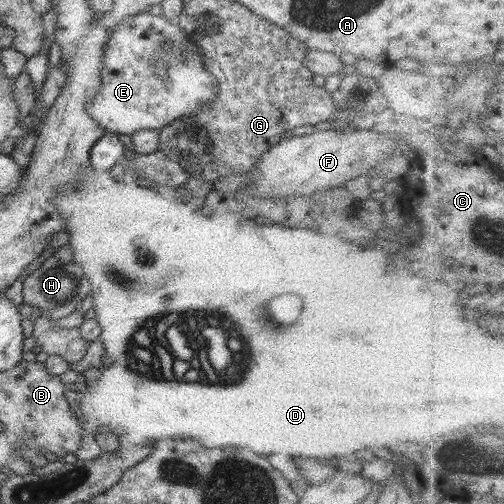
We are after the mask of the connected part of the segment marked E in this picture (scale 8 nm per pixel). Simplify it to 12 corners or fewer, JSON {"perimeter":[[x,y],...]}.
{"perimeter":[[123,18],[85,112],[158,130],[217,94],[176,22]]}

